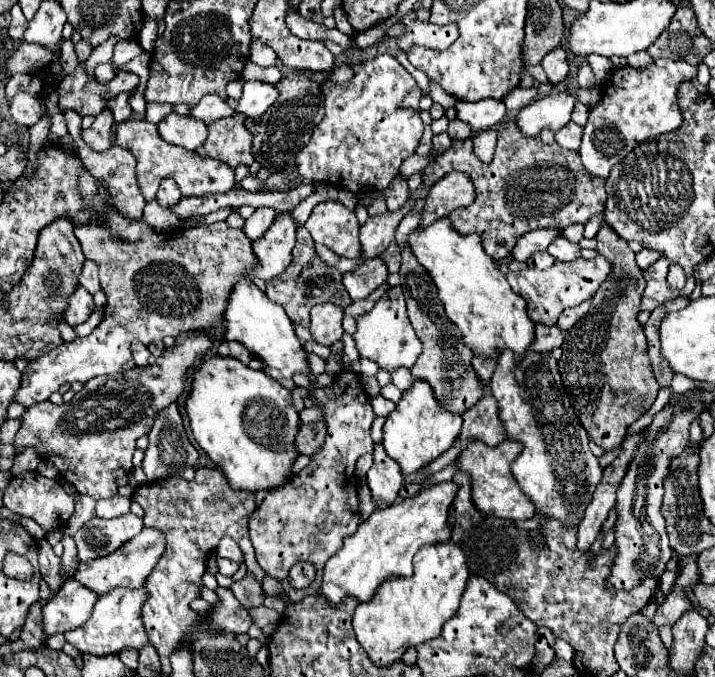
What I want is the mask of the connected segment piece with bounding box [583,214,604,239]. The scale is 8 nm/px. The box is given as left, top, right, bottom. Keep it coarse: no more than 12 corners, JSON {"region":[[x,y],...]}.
{"region":[[602,214],[592,217],[585,224],[585,238],[595,238],[604,217]]}

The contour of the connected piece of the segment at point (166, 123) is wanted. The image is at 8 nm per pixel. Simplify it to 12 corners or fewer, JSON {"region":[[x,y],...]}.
{"region":[[170,113],[158,123],[160,137],[198,149],[208,137],[204,121]]}

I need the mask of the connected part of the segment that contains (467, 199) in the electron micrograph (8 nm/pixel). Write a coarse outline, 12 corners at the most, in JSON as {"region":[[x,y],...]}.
{"region":[[458,171],[432,185],[420,227],[474,203]]}

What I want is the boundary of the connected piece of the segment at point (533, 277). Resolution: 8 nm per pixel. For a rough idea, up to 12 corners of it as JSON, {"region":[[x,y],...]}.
{"region":[[604,257],[508,273],[534,323],[592,299]]}

